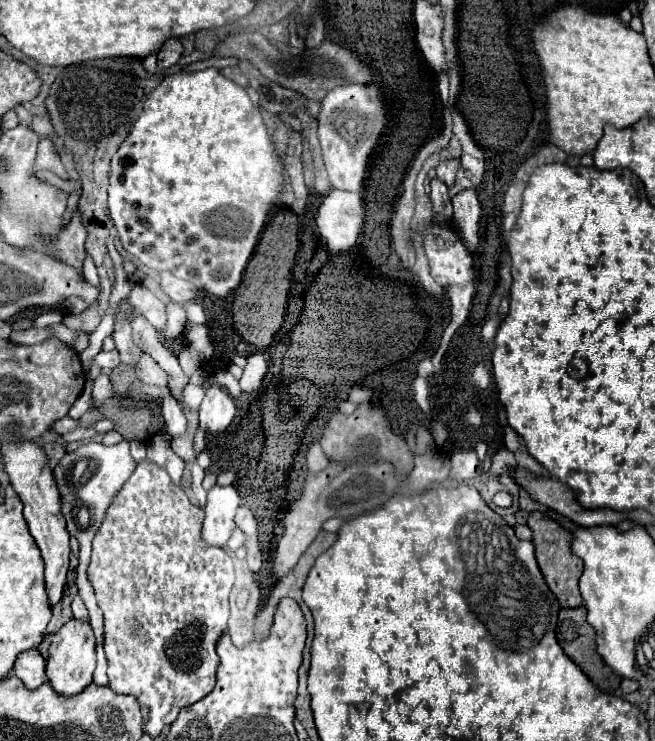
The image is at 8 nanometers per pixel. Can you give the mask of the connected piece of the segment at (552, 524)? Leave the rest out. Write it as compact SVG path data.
M530 512L528 526L534 532L534 546L536 546L536 558L540 564L540 570L544 574L546 584L554 592L554 596L560 600L560 606L576 608L582 604L582 596L578 592L578 578L582 574L582 560L576 558L570 552L570 532L564 530L556 520L552 520L548 514L542 512Z

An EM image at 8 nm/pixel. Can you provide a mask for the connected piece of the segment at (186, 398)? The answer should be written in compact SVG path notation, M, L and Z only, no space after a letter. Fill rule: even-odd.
M188 384L183 390L182 402L189 408L199 408L207 389L208 388L205 388L204 391L204 389L199 386Z

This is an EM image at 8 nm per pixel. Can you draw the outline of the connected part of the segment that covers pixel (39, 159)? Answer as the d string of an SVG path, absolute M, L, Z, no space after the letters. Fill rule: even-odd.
M40 138L40 144L38 144L38 154L36 154L36 162L34 162L34 170L52 170L54 174L64 180L69 180L70 177L64 170L52 142L48 138Z

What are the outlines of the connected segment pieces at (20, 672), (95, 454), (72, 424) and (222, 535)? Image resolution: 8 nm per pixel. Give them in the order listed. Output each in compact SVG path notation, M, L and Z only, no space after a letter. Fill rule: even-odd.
M26 650L20 652L14 664L14 674L28 686L28 688L38 688L40 682L46 682L46 660L38 650Z
M128 440L116 444L116 446L104 446L104 444L82 444L78 450L66 454L58 466L54 468L54 480L56 480L56 488L60 492L60 500L62 500L62 514L68 522L68 532L78 538L80 542L80 564L78 564L78 594L82 596L86 608L88 608L88 616L90 616L90 626L92 626L96 639L96 670L94 670L94 682L96 684L108 684L108 676L106 676L106 656L104 656L104 629L103 629L103 613L98 610L98 604L92 596L92 586L88 584L86 578L86 568L88 568L88 560L90 560L90 544L92 538L96 534L96 530L100 528L108 506L114 502L114 496L122 490L122 484L130 478L130 474L134 472L136 462L130 456L130 448L128 448Z
M62 418L62 420L58 420L56 424L52 424L50 426L50 432L56 432L56 434L66 434L66 432L70 432L70 430L74 430L76 428L76 420L72 420L72 418Z
M212 486L208 490L208 502L204 506L206 518L202 526L202 536L206 544L224 548L230 534L234 532L234 514L240 506L240 496L234 486Z

